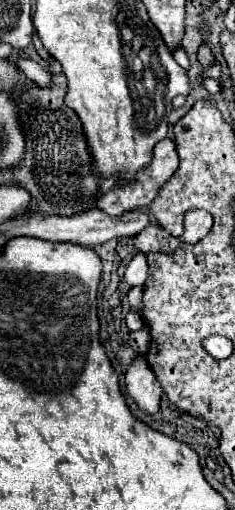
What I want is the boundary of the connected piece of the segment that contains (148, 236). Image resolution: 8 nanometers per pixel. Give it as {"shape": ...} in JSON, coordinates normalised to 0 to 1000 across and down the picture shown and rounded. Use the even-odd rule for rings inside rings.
{"shape":[[[655,435],[638,443],[621,443],[596,459],[579,459],[570,467],[570,482],[587,494],[604,498],[630,498],[630,494],[655,494],[655,490],[706,490],[706,494],[732,494],[774,471],[766,467],[740,467],[723,463],[715,455],[698,455],[681,443],[664,443]]]}

